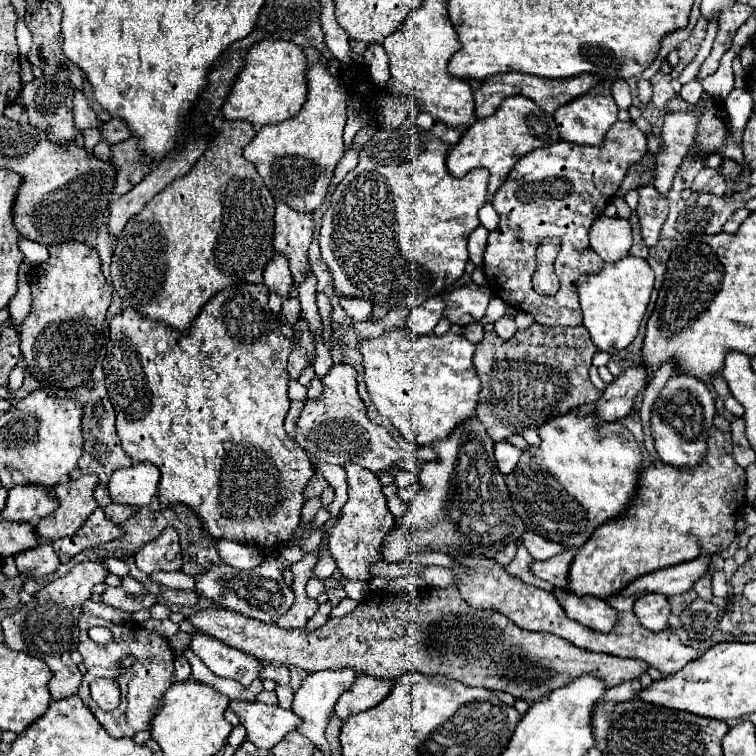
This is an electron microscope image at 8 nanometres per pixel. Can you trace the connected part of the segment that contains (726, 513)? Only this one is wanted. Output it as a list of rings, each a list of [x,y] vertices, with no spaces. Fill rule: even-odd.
[[[712,426],[712,430],[708,432],[708,454],[702,464],[682,470],[662,462],[654,462],[644,468],[644,472],[640,474],[640,492],[632,508],[626,510],[628,514],[600,526],[600,530],[596,530],[596,534],[592,534],[592,538],[576,552],[568,574],[568,592],[610,598],[644,574],[694,560],[702,554],[726,550],[736,536],[732,514],[744,504],[744,488],[746,474],[744,468],[740,468],[732,458],[730,432],[722,432]]]

